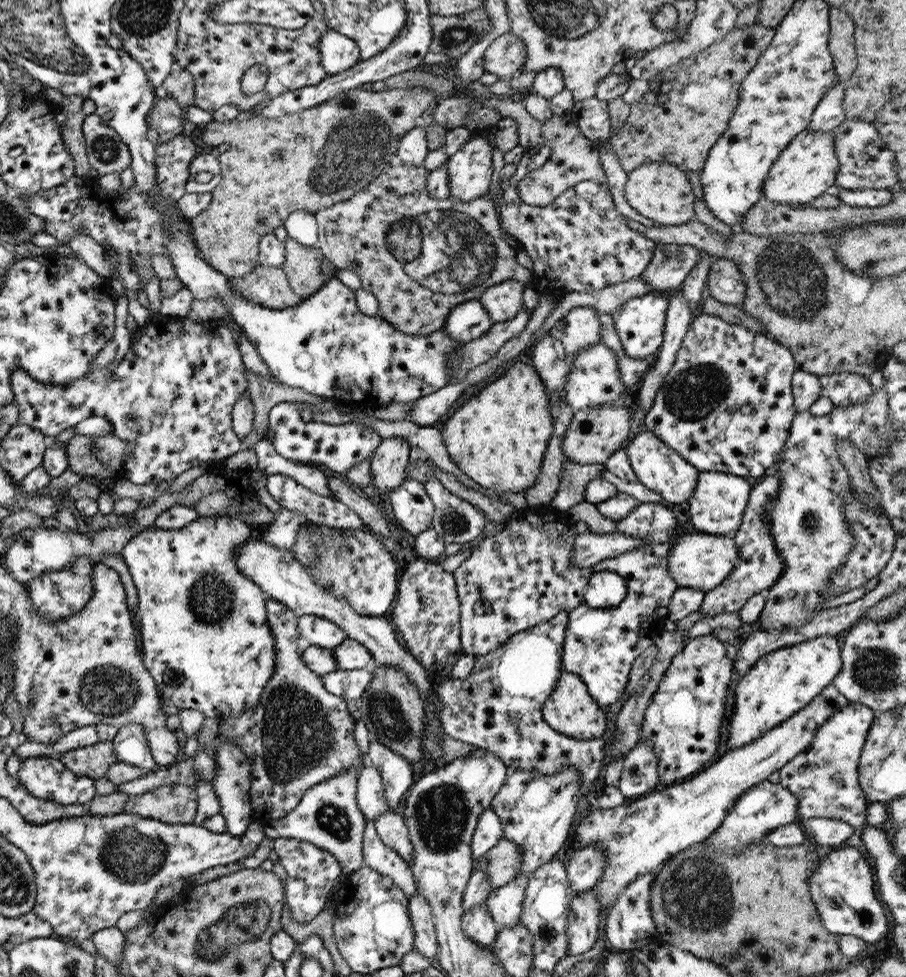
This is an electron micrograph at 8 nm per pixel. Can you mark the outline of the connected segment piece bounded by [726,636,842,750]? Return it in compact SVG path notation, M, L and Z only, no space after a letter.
M832 636L779 648L760 658L743 674L735 687L736 701L732 716L728 719L726 746L734 750L750 744L766 731L794 716L836 678L841 666L841 643Z

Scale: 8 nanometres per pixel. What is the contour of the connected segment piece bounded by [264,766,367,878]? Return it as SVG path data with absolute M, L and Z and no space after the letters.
M360 766L309 788L300 802L283 819L264 828L268 837L294 838L313 844L334 855L341 866L344 878L365 866L362 852L363 836L367 818L358 808L356 793Z

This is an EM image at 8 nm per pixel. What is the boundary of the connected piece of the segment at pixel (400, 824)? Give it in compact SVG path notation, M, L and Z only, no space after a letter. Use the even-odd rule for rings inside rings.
M387 812L378 818L373 818L376 830L385 845L393 848L410 866L413 860L414 847L412 846L409 830L400 812Z

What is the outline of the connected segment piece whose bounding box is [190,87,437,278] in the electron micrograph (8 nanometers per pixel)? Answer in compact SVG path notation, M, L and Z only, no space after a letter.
M358 87L354 88L354 90L348 90L348 92L342 92L328 101L322 102L322 104L319 104L318 106L313 106L312 108L307 108L306 110L301 110L294 114L287 114L280 118L272 119L257 115L245 115L236 118L233 121L218 122L212 120L208 124L195 129L196 138L198 138L202 144L209 144L208 146L214 147L215 149L219 144L226 143L230 146L230 150L227 152L224 152L223 154L217 153L221 168L221 181L217 184L217 188L211 192L213 199L210 206L204 210L204 212L201 212L198 216L195 216L190 220L199 256L201 256L212 268L215 268L218 272L221 272L228 278L238 278L248 274L259 264L259 240L262 238L262 235L272 232L272 230L279 226L283 226L289 213L294 212L295 210L302 209L309 210L313 213L318 212L320 209L328 208L333 204L348 200L355 192L362 190L373 180L376 180L378 176L390 167L390 164L397 160L396 151L398 151L398 145L402 139L401 137L405 135L405 132L416 127L416 122L414 120L416 120L418 116L422 116L428 106L436 101L435 93L424 87L395 90L386 88L383 92L372 92L362 90Z

